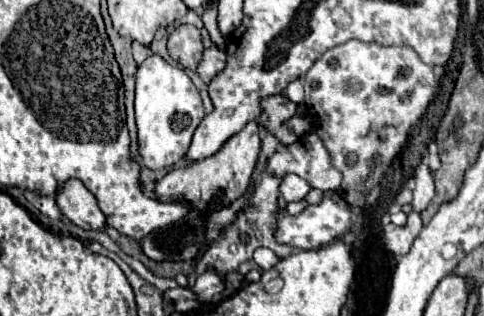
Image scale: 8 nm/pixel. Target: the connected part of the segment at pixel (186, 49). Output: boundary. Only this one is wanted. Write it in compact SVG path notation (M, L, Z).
M189 24L177 26L169 34L167 50L169 50L169 56L175 62L179 62L183 68L195 70L195 66L197 66L197 62L201 61L204 52L200 30Z

